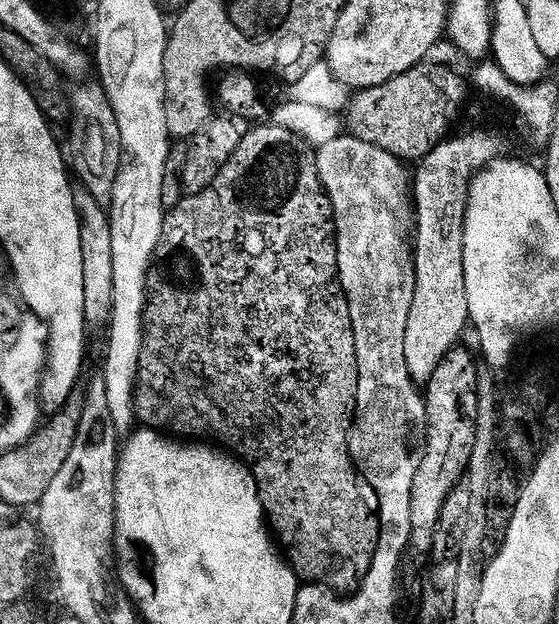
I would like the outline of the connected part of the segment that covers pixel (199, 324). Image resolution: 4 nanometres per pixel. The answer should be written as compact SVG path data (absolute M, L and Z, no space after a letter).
M264 124L253 125L256 126L253 130L245 129L241 133L238 148L234 148L234 152L218 168L218 176L214 176L214 180L210 180L206 188L193 194L185 193L184 199L173 210L171 207L165 213L161 236L148 269L143 313L144 343L139 367L146 370L149 378L163 379L160 398L164 398L165 389L168 394L172 394L172 398L168 398L168 410L164 410L164 414L148 414L148 418L138 420L141 425L171 432L188 440L211 440L213 443L221 442L216 443L221 447L229 446L224 448L252 471L267 525L297 579L321 582L322 585L329 586L327 589L332 592L351 592L360 585L370 568L371 529L377 523L379 508L374 488L365 475L361 473L357 478L352 478L354 470L348 470L348 464L354 458L344 458L344 430L350 429L348 413L354 413L356 406L358 364L350 308L344 291L340 288L340 278L336 275L336 225L332 219L332 201L320 182L316 160L308 160L308 156L304 156L306 180L290 180L290 174L286 174L284 170L274 170L274 156L266 156L268 152L264 148L268 146L268 142L276 142L280 138L284 140L284 133L288 129L275 124L260 125Z

